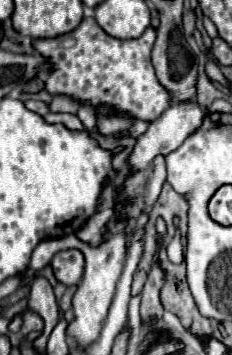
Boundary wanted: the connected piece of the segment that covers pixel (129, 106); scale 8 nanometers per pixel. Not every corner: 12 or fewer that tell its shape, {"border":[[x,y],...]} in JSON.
{"border":[[93,17],[35,39],[51,95],[155,121],[155,29],[107,35]]}

